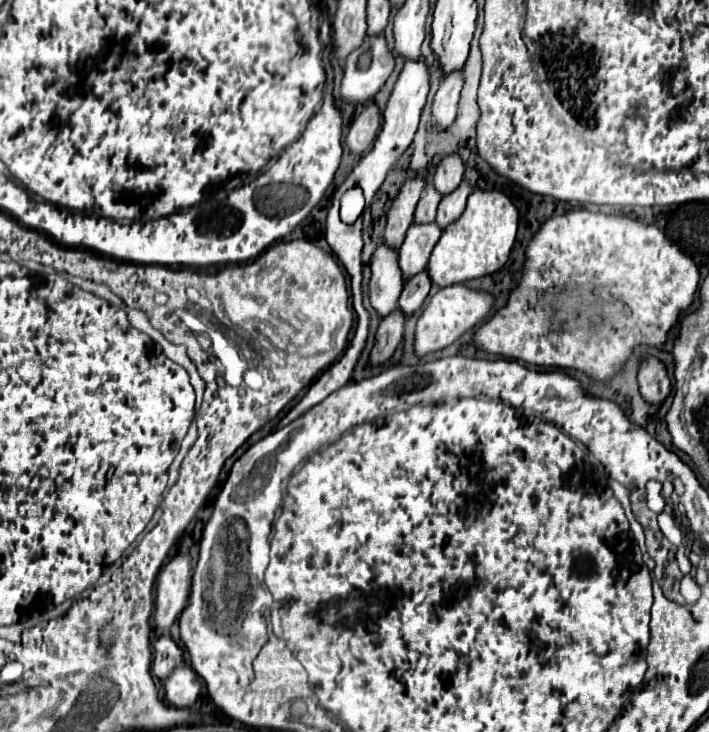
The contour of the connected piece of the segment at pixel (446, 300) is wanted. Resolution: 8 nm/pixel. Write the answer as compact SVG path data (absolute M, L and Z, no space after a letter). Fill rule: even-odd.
M452 285L446 289L440 289L436 295L430 297L428 305L424 307L418 325L416 325L416 339L414 339L414 355L424 357L434 351L440 351L454 343L460 335L470 331L492 307L492 297L480 291L472 291L464 285Z

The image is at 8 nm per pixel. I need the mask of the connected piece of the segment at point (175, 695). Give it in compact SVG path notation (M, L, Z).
M178 667L164 681L164 689L166 689L168 705L182 709L182 707L194 705L194 701L200 695L202 681L200 681L200 677L190 667Z

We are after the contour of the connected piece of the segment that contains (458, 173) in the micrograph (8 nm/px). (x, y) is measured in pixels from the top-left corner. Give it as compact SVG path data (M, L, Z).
M450 155L444 157L438 167L436 167L436 175L434 175L434 189L446 197L450 195L462 181L464 175L464 163L458 155Z

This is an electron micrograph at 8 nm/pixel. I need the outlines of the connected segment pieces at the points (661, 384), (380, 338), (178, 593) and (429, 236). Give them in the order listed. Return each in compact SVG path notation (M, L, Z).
M642 355L638 383L644 401L650 405L662 405L670 395L670 381L664 365L652 355Z
M398 309L394 313L390 313L390 317L382 319L370 359L368 359L372 367L382 365L384 361L388 361L394 355L398 343L402 341L402 331L404 331L404 317L402 317L402 313L398 313Z
M178 553L158 575L156 611L154 611L154 623L158 635L170 635L172 623L186 607L192 583L190 569L192 569L190 555Z
M410 225L406 233L406 241L402 243L402 249L398 251L398 263L402 271L402 279L408 281L414 275L426 271L430 253L434 245L440 239L438 225Z

